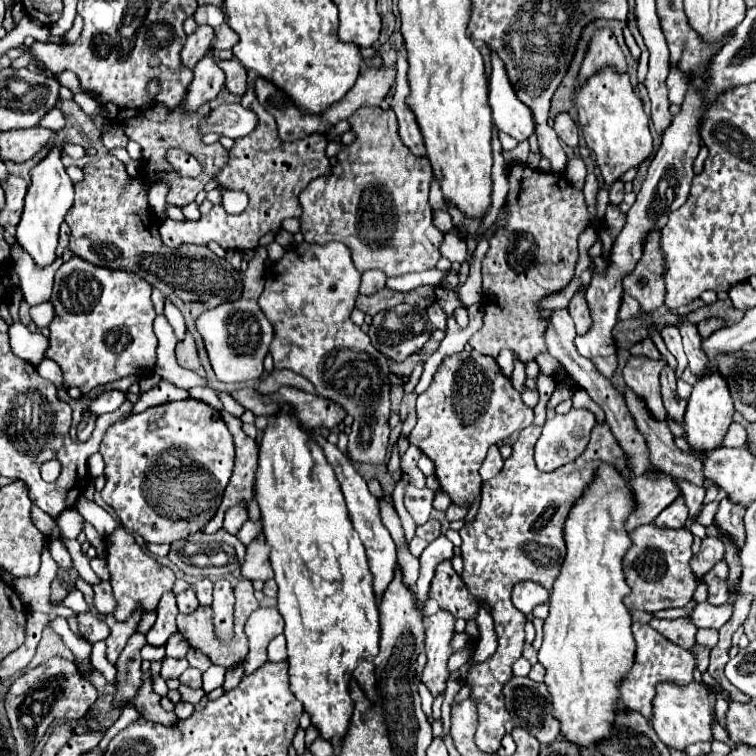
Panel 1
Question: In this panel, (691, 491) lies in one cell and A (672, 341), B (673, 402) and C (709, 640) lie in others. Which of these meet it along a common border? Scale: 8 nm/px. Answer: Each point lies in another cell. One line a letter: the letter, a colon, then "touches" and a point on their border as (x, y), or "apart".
A: apart
B: apart
C: apart

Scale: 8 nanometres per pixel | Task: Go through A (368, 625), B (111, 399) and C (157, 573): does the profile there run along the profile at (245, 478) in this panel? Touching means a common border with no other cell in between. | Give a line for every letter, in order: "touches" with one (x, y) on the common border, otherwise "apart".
A: touches (257, 466)
B: apart
C: apart

